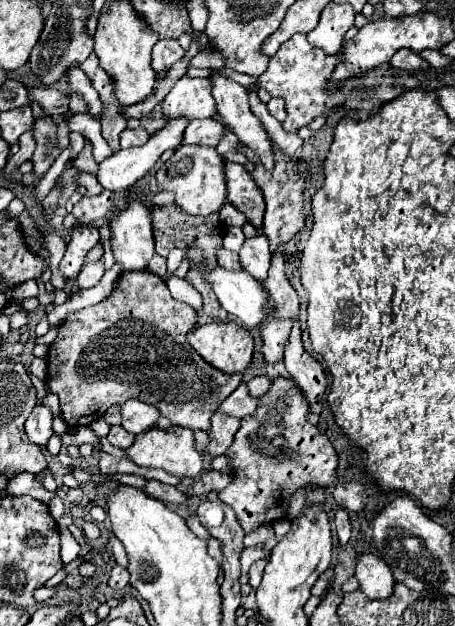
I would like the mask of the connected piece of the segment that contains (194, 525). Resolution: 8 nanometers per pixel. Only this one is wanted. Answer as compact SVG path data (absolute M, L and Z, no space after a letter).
M189 515L189 517L185 519L185 521L187 521L187 527L189 527L189 529L191 529L191 531L193 531L193 533L195 533L197 537L201 537L203 541L207 541L207 539L211 539L211 535L207 533L207 529L205 529L205 527L203 527L203 525L199 523L199 519L197 519L197 515Z

